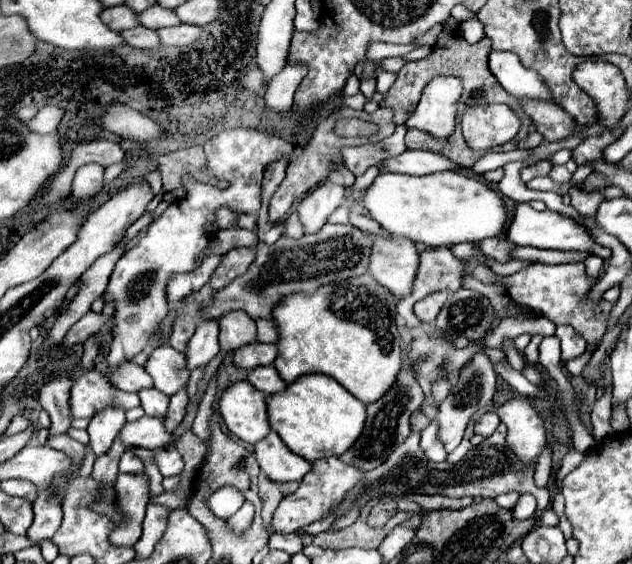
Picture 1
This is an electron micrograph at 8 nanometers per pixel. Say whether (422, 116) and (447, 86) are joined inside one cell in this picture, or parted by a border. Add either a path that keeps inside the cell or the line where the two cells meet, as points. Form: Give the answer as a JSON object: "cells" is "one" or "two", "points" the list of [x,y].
{"cells":"one","points":[[433,102]]}

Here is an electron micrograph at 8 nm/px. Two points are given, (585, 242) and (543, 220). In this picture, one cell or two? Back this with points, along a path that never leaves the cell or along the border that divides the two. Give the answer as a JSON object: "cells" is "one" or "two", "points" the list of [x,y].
{"cells":"one","points":[[567,243]]}

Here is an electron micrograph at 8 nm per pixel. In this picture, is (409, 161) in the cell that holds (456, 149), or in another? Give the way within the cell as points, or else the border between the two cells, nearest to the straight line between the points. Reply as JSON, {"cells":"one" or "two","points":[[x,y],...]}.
{"cells":"two","points":[[408,150],[427,150],[436,154],[443,154],[443,157],[447,157],[447,159],[460,165],[460,171]]}

